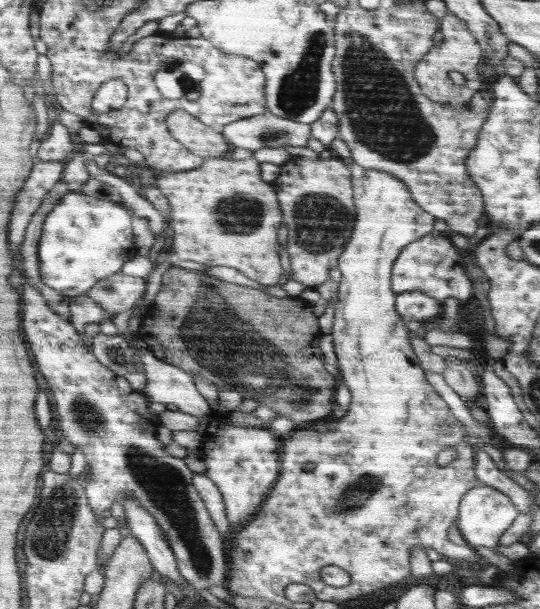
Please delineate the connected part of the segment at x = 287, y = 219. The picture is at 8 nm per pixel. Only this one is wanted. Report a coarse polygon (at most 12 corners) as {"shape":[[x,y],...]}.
{"shape":[[294,157],[273,187],[290,280],[330,280],[355,226],[349,166]]}

